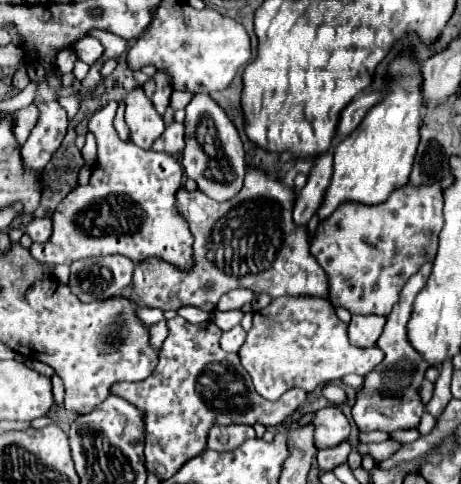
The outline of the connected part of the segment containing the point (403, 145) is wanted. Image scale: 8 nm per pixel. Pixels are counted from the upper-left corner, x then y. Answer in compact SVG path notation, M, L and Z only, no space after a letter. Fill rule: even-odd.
M404 53L390 63L390 73L394 79L386 89L382 105L372 107L364 117L362 125L358 125L358 129L352 131L334 149L332 179L316 211L320 221L328 219L342 203L380 205L390 197L392 191L408 183L408 173L412 171L412 157L420 141L418 127L424 109L418 79L420 65L412 59L410 53Z

